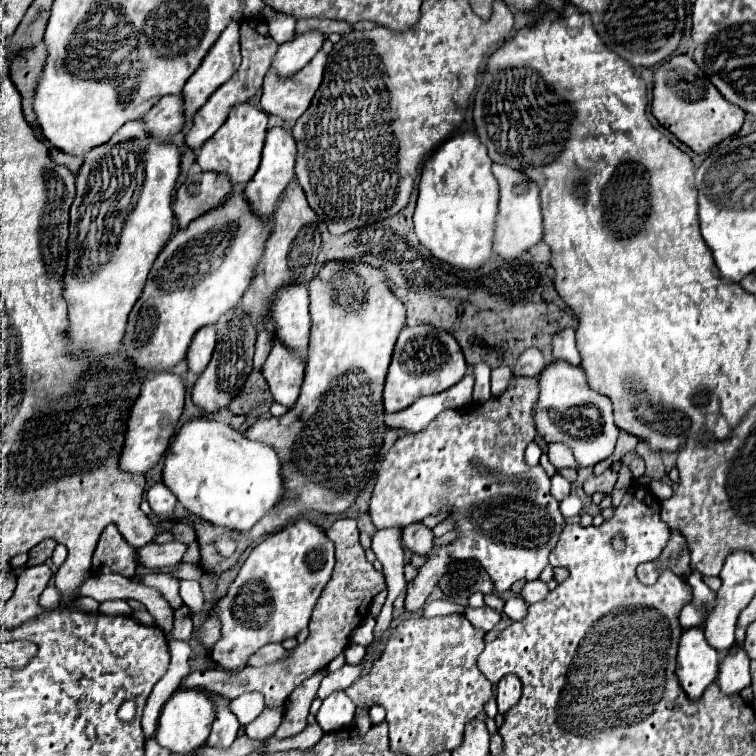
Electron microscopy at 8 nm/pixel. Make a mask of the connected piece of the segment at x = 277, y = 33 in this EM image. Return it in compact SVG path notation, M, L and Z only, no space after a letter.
M269 6L265 8L265 20L269 20L269 34L277 44L285 44L295 36L295 20L285 16L283 12L273 12Z

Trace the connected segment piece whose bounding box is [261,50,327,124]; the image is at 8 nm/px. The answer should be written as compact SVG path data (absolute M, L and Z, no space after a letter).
M319 50L313 60L289 80L277 80L273 72L267 72L263 82L261 108L267 114L283 118L287 124L295 124L309 108L327 66L327 54Z

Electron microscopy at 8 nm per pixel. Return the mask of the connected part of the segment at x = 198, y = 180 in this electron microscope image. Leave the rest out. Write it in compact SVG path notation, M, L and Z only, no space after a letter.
M199 172L187 176L187 180L179 186L173 202L173 212L179 220L179 228L187 228L191 220L221 204L231 190L233 184L225 174Z

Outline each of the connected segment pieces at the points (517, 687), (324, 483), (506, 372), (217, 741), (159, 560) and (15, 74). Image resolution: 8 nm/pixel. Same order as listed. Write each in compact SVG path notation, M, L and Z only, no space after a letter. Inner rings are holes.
M505 676L501 678L501 682L497 684L497 708L501 714L505 714L507 710L511 710L517 700L521 698L521 682L517 680L517 676Z
M327 262L315 280L311 280L311 336L309 336L309 356L307 356L307 370L301 384L301 394L293 408L287 410L281 418L267 416L259 418L247 432L251 440L269 444L277 448L283 464L283 476L287 484L285 500L277 512L269 512L261 524L253 526L253 532L227 532L235 542L237 550L233 556L225 558L219 552L213 552L213 540L221 536L225 530L217 528L209 522L195 524L197 540L201 544L201 568L207 574L221 574L233 568L239 556L253 544L257 544L263 536L269 536L291 522L295 522L301 514L317 512L317 514L343 514L347 512L359 492L369 484L375 476L375 466L379 462L379 452L383 446L385 432L385 408L383 408L383 388L387 378L387 368L391 362L391 354L397 342L401 328L405 326L405 306L391 294L385 284L385 274L367 264L341 264L341 262Z
M494 368L491 370L491 394L493 397L501 396L509 387L511 380L515 378L515 374L511 372L511 368Z
M213 696L215 704L217 704L217 718L213 722L211 734L207 738L207 746L213 748L229 748L233 744L233 740L237 738L237 730L239 730L239 720L233 712L229 712L227 708L227 698L223 696Z
M151 542L143 550L137 550L137 556L145 568L163 570L179 564L185 552L187 552L187 544L183 542L167 542L167 544Z
M37 44L37 48L33 48L33 52L29 52L29 56L25 56L25 60L13 60L11 64L11 80L15 84L15 88L19 90L21 98L23 98L23 114L25 118L31 122L31 126L35 128L35 134L43 140L39 128L35 126L33 120L33 84L37 82L37 72L41 72L41 64L45 64L45 44Z

